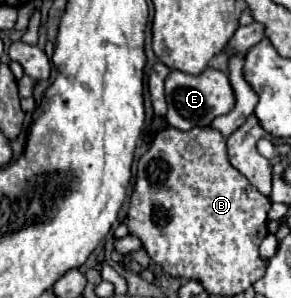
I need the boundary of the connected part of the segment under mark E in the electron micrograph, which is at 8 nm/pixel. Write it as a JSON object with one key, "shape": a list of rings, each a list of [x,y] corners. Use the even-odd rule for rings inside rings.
{"shape":[[[207,68],[199,76],[191,76],[181,70],[173,70],[165,80],[165,94],[167,94],[167,122],[177,130],[191,130],[195,126],[209,126],[213,118],[227,114],[235,106],[233,88],[229,84],[229,78],[221,70]]]}

